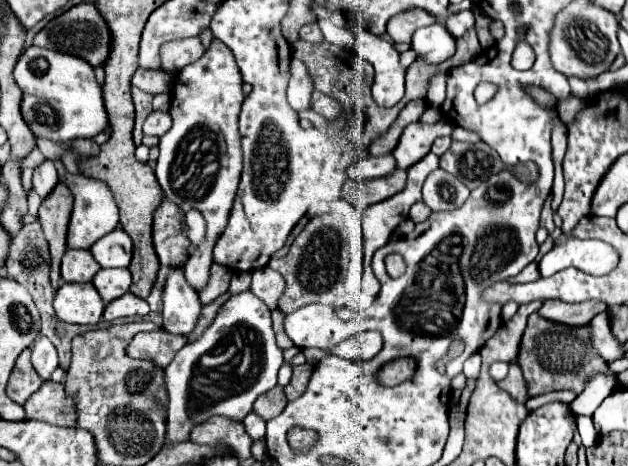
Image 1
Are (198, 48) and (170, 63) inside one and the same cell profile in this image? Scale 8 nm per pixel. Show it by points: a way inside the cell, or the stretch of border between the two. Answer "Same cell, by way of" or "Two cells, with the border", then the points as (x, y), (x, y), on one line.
Same cell, by way of (180, 48)

